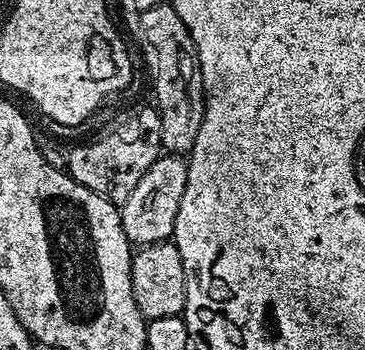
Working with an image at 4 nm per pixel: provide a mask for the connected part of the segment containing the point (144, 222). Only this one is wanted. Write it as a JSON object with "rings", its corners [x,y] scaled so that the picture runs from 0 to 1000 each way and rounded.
{"rings":[[[438,443],[362,543],[362,557],[329,589],[340,671],[359,703],[425,700],[474,680],[482,611],[493,606],[493,569],[515,523],[515,460],[499,443]]]}

